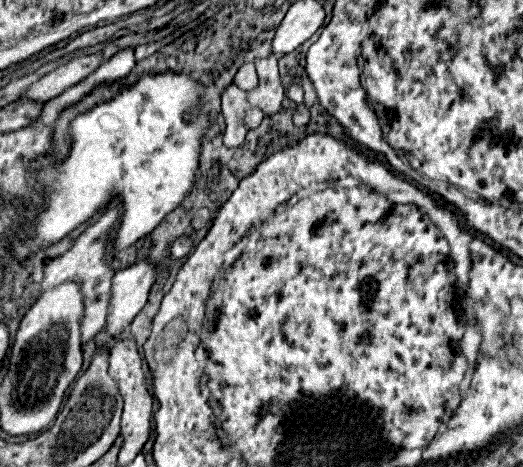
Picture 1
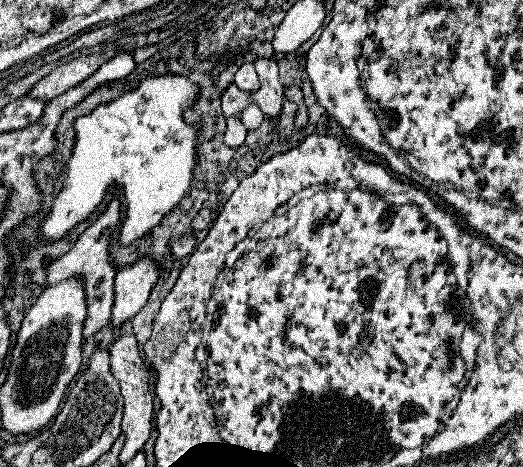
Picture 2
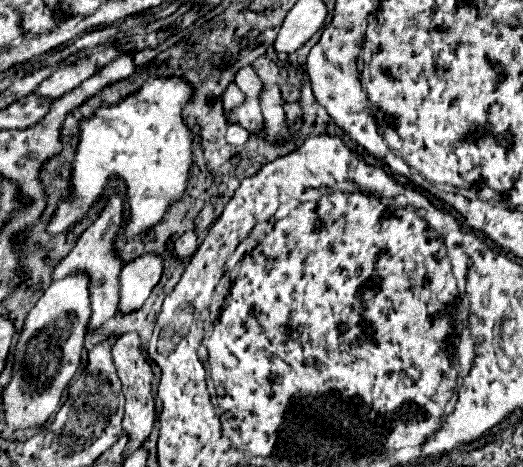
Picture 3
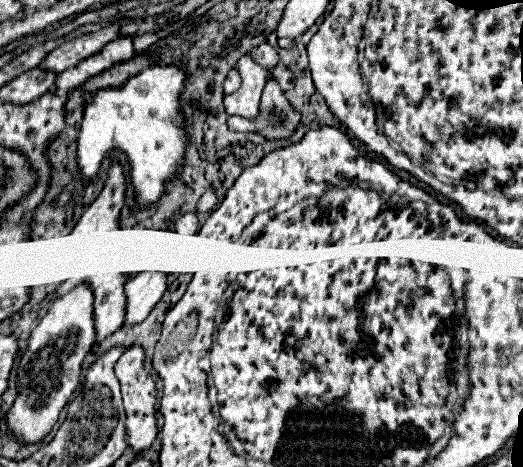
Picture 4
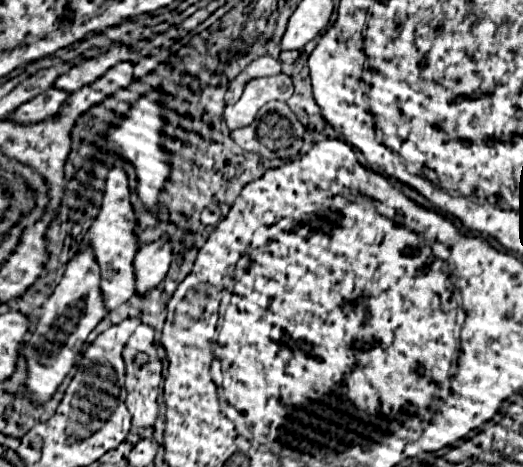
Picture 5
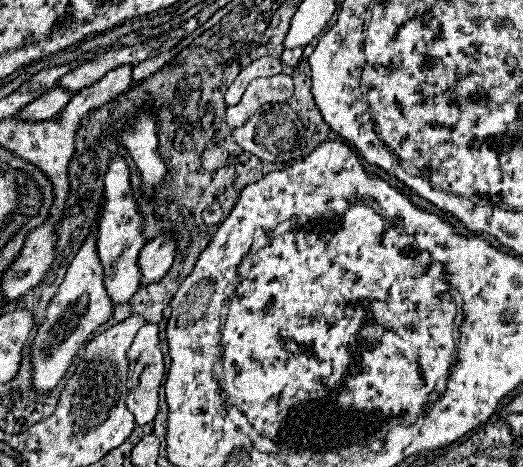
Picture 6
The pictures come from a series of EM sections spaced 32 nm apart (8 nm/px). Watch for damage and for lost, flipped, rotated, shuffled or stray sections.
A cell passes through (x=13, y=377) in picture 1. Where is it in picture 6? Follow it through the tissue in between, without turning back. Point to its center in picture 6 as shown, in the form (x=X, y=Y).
(x=82, y=304)

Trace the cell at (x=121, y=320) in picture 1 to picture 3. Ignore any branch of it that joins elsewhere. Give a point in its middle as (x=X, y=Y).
(x=139, y=279)

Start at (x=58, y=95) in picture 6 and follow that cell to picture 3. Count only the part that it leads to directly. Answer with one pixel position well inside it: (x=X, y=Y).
(x=30, y=111)

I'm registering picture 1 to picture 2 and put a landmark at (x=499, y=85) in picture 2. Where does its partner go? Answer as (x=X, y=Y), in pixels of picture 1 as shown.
(x=499, y=85)

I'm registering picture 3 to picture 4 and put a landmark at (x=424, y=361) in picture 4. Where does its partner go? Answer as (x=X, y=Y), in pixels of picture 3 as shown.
(x=424, y=342)

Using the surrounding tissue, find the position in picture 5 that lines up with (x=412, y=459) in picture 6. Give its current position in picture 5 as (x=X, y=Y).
(x=412, y=459)

